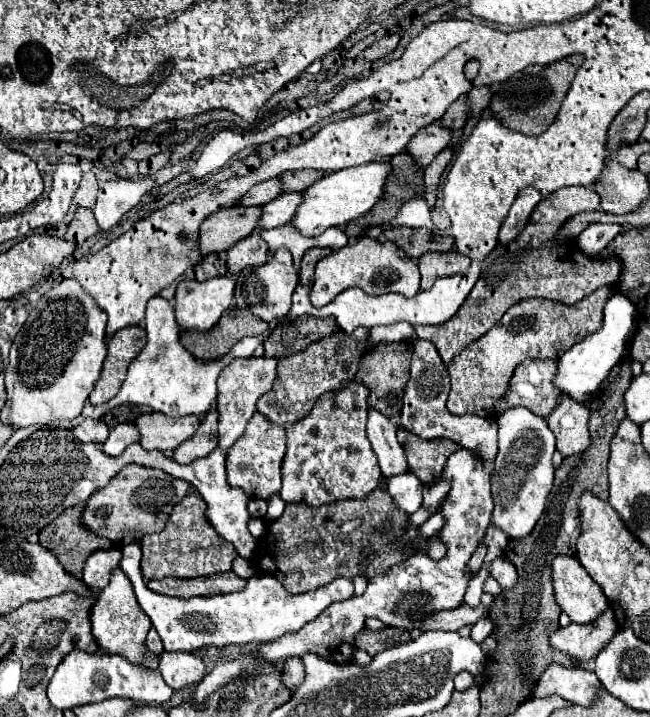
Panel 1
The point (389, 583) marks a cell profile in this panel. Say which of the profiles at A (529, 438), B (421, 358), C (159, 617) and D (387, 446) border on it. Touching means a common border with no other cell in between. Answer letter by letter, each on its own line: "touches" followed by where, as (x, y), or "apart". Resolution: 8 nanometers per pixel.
A: touches (492, 494)
B: touches (467, 447)
C: touches (307, 623)
D: apart

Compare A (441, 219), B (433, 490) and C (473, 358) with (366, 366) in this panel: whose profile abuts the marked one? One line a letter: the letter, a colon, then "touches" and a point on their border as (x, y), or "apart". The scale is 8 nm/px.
A: apart
B: apart
C: apart

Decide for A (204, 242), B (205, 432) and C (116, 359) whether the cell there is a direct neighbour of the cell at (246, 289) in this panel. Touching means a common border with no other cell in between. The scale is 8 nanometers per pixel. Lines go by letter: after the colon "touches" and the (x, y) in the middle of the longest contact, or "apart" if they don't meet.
A: apart
B: apart
C: apart

